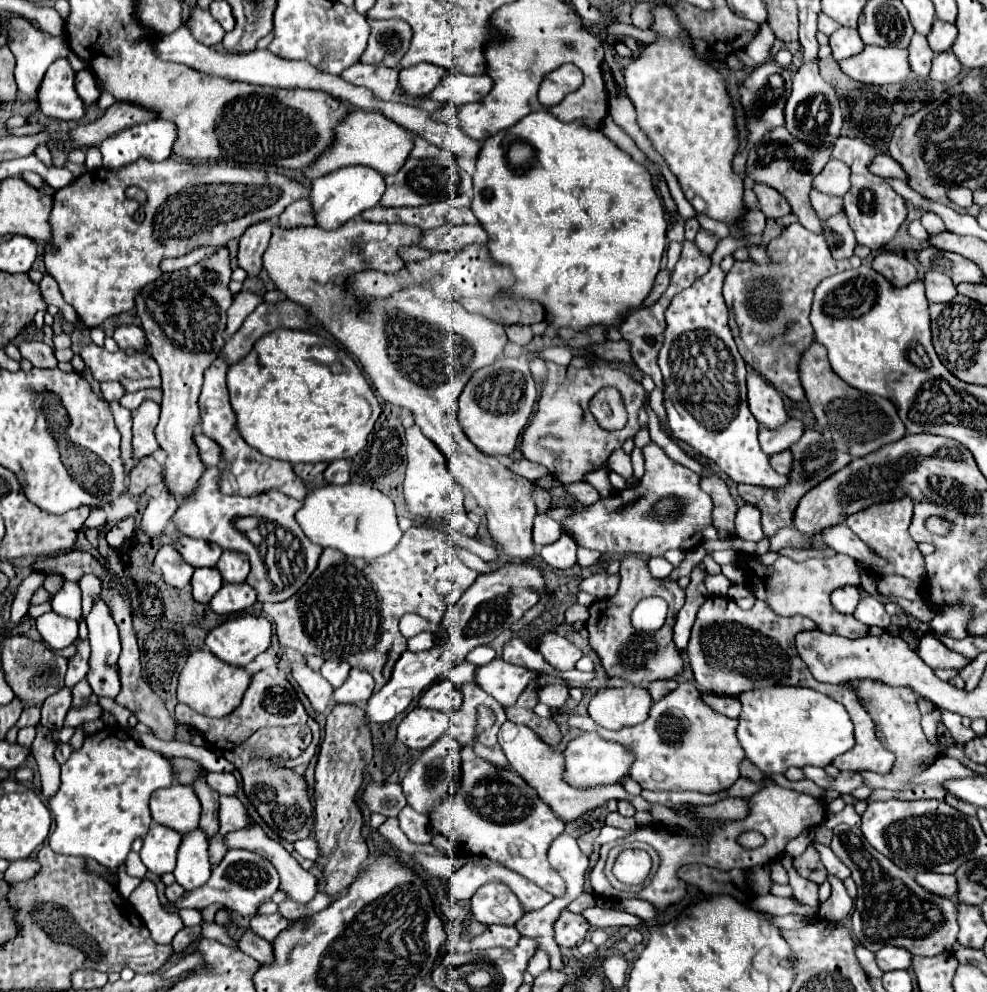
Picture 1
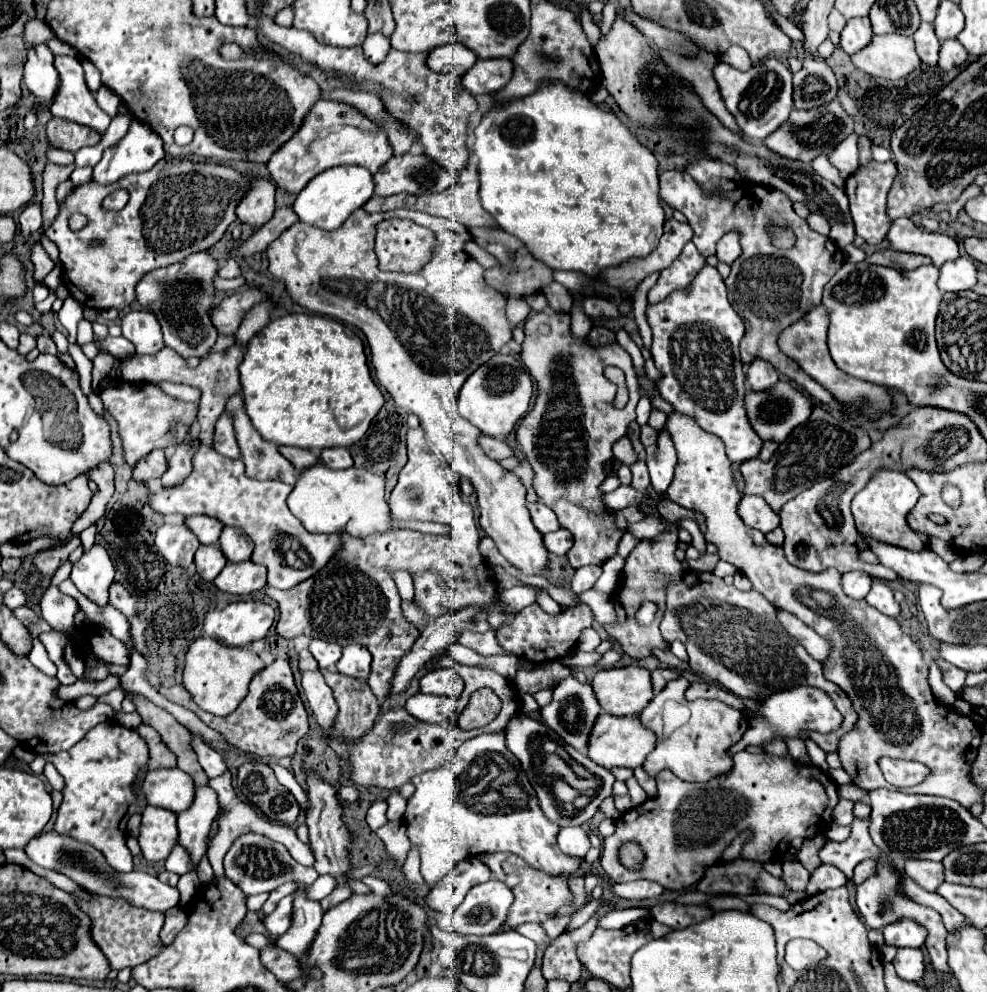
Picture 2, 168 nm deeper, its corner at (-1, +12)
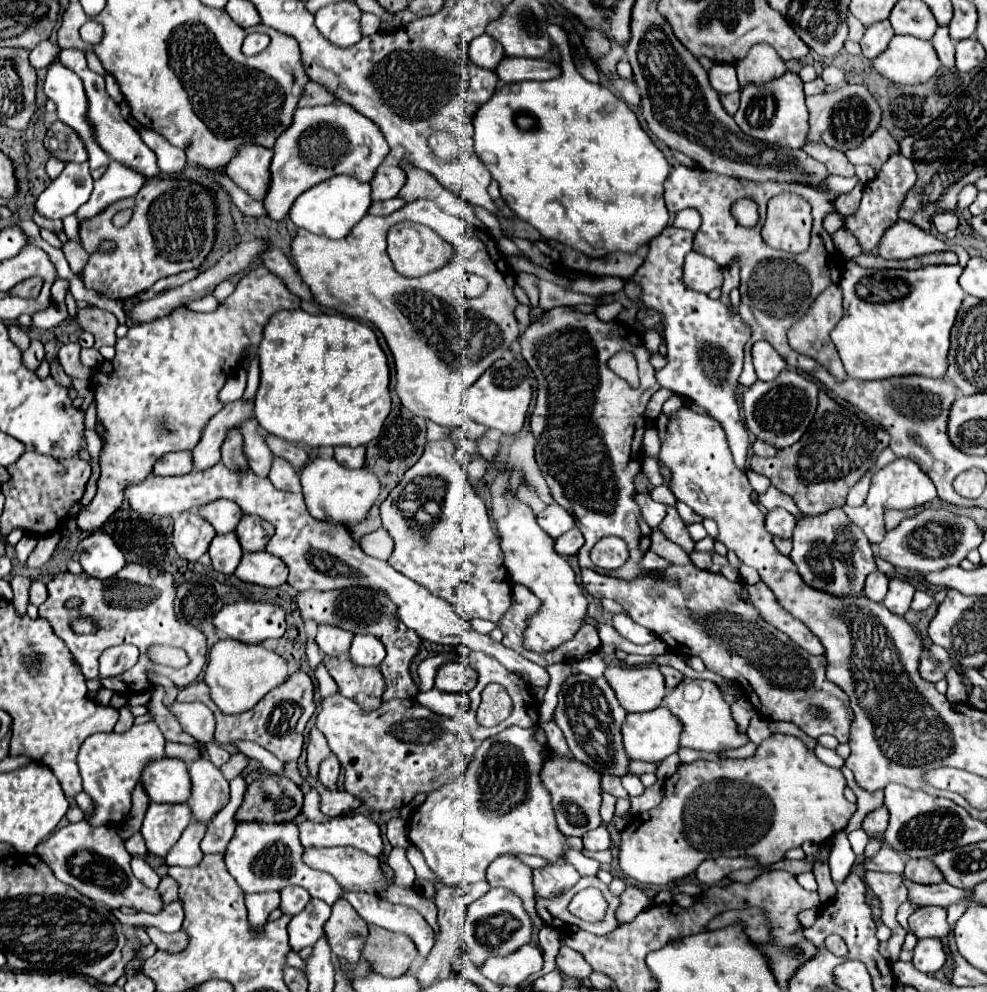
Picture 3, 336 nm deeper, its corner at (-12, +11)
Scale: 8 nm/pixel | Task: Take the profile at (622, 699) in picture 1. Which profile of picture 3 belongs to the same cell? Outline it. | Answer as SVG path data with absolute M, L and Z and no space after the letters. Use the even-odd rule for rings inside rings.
M610 667L604 673L606 681L614 689L618 703L628 713L644 713L662 705L666 695L664 677L658 667L620 669Z

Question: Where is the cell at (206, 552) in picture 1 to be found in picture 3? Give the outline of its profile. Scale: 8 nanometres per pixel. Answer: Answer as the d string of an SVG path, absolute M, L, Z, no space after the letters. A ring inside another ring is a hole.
M218 499L210 505L204 505L198 511L206 521L210 521L210 525L214 527L216 535L226 535L232 533L238 525L238 521L242 519L242 511L236 503L228 501L228 499Z

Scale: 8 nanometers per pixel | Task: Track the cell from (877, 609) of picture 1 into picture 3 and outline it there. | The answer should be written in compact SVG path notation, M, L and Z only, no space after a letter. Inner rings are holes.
M890 579L890 587L888 587L888 593L886 593L886 599L884 599L884 605L896 613L896 615L906 615L910 611L910 601L912 601L912 595L914 595L914 587L902 579Z

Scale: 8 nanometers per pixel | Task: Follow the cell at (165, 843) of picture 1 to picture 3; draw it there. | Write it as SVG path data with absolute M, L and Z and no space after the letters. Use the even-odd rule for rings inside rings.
M150 803L144 823L142 835L150 853L158 857L166 857L178 837L184 833L186 825L192 821L192 813L188 805L158 805Z

